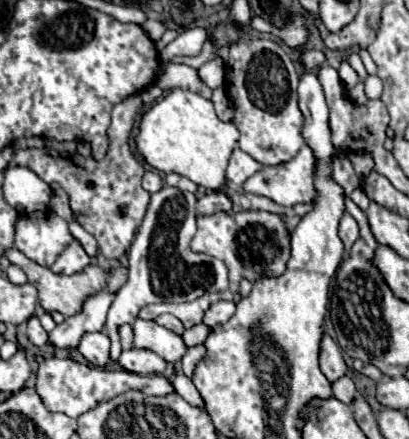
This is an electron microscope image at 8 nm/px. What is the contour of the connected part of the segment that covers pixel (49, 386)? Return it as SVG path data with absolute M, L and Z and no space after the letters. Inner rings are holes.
M45 359L37 369L37 385L35 385L39 397L43 399L45 407L49 411L61 411L69 417L79 417L97 403L105 399L113 399L113 395L119 395L121 391L137 389L145 395L167 395L173 391L173 385L163 375L137 375L125 369L95 369L81 363L75 363L73 359Z

